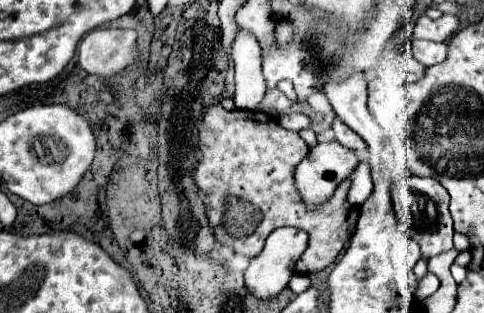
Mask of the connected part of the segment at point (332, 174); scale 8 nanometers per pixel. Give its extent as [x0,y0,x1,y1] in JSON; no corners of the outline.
[295,141,359,205]

